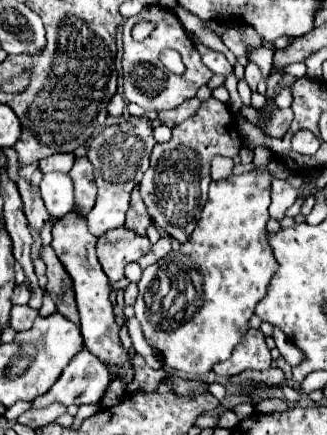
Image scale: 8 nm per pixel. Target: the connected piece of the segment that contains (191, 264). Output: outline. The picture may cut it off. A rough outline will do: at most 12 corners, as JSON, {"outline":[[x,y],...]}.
{"outline":[[267,165],[211,181],[195,231],[143,271],[163,365],[231,357],[279,263]]}

